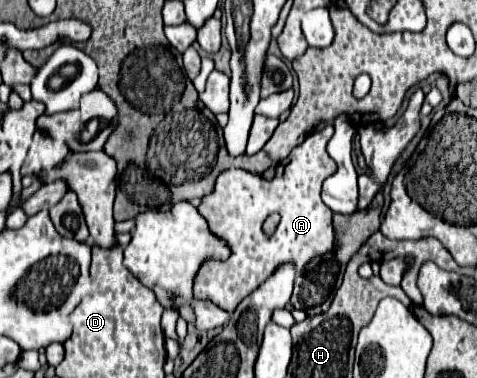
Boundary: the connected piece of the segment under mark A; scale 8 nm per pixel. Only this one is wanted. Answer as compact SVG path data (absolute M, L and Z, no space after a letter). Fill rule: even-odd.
M328 124L307 135L307 139L277 165L273 179L265 179L243 169L229 169L217 177L215 189L201 197L197 211L205 217L209 231L227 241L231 257L227 261L207 259L201 263L193 285L195 299L207 297L231 313L247 293L255 291L263 279L275 271L275 265L295 261L301 271L311 257L329 253L335 247L331 211L321 201L321 183L337 169L325 151L331 133L333 126ZM269 213L281 215L281 223L273 235L265 235L261 229Z

